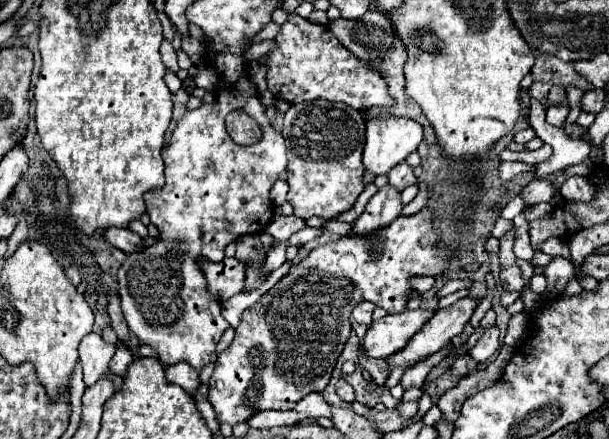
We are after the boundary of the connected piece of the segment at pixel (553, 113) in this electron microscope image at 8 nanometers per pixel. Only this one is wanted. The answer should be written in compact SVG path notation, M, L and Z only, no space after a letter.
M567 100L561 102L561 104L549 104L547 106L547 122L553 124L553 126L563 126L567 114L569 114Z

